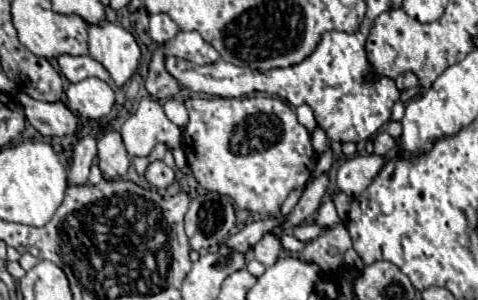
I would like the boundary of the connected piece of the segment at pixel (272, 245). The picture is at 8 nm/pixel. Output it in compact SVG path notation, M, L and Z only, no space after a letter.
M265 234L253 248L253 256L265 266L273 266L281 256L281 242L273 234Z

